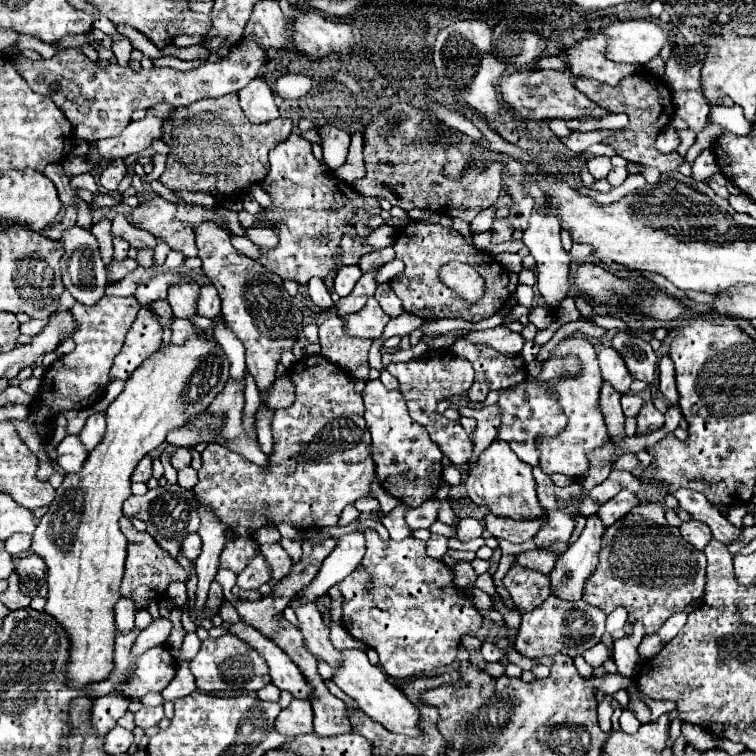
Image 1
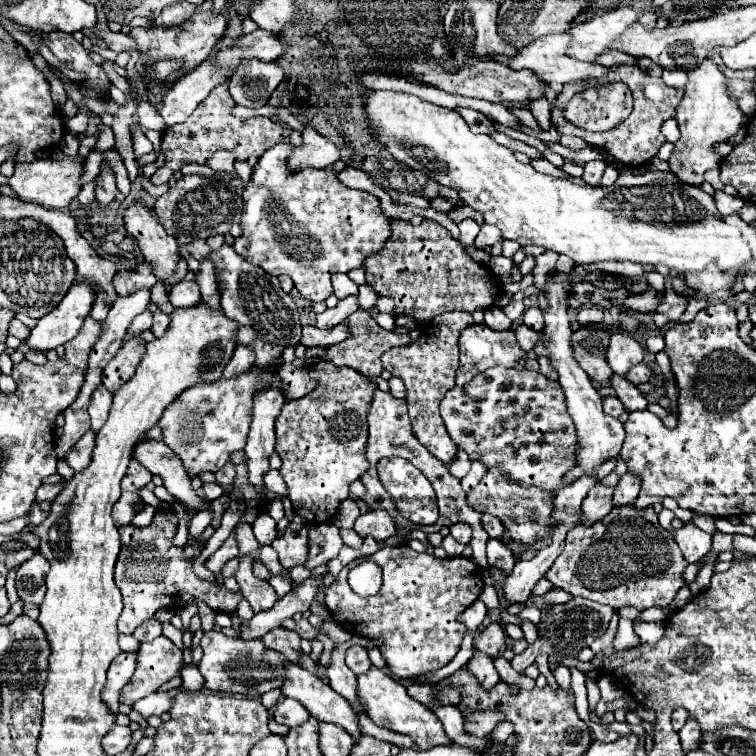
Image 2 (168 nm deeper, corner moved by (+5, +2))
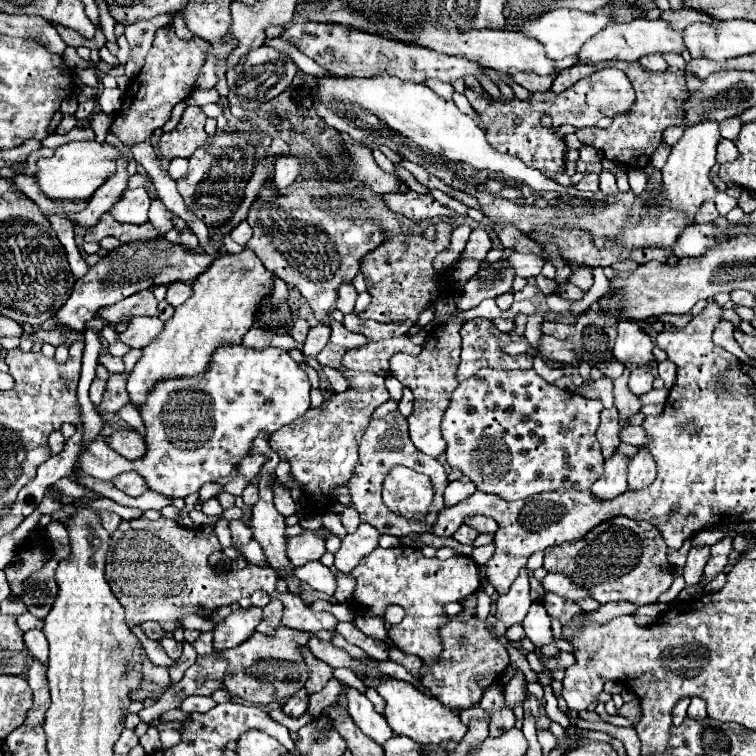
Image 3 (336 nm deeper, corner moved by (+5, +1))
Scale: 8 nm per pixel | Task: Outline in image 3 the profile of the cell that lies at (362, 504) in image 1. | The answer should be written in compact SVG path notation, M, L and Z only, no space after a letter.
M348 506L348 508L340 514L340 520L342 520L342 524L344 524L344 528L346 528L348 534L352 534L352 532L360 526L360 518L358 518L354 506Z

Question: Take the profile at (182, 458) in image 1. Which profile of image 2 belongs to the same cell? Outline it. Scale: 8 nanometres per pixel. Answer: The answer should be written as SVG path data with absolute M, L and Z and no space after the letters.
M140 441L134 449L134 459L138 459L152 475L158 475L166 489L170 491L186 509L206 511L210 501L202 499L194 487L190 477L184 473L184 465L180 459L164 445L164 441Z

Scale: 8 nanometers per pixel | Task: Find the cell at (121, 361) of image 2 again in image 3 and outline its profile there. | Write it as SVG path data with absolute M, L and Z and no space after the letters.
M112 374L104 392L104 398L100 402L100 410L98 414L102 416L102 420L110 422L124 404L128 404L128 392L126 392L126 378L128 374Z

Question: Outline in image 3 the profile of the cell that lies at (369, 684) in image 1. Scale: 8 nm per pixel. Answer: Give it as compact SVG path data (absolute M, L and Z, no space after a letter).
M384 678L378 684L378 694L386 700L386 722L394 730L394 734L408 736L418 744L440 744L440 742L460 742L466 734L466 726L460 722L460 716L454 710L440 706L440 700L428 698L418 688L408 682Z

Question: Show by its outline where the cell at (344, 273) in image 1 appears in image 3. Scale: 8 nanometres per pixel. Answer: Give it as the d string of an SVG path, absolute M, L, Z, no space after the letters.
M342 284L338 290L338 310L342 314L352 314L356 302L356 290L352 284Z

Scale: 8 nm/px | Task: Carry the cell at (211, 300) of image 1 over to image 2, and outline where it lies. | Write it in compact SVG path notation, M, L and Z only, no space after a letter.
M184 279L178 285L174 285L168 291L170 303L174 307L192 307L192 305L200 305L202 303L202 293L200 293L200 285L196 283L196 279Z

